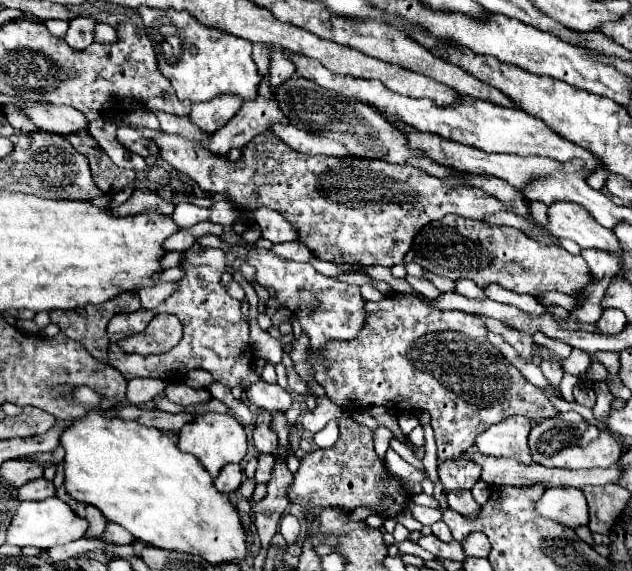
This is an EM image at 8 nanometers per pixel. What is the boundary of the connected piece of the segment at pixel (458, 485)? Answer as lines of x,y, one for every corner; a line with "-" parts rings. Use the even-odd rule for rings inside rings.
456,458
448,464
438,464
438,474
446,492
472,490
472,486
480,480
480,466
464,458

